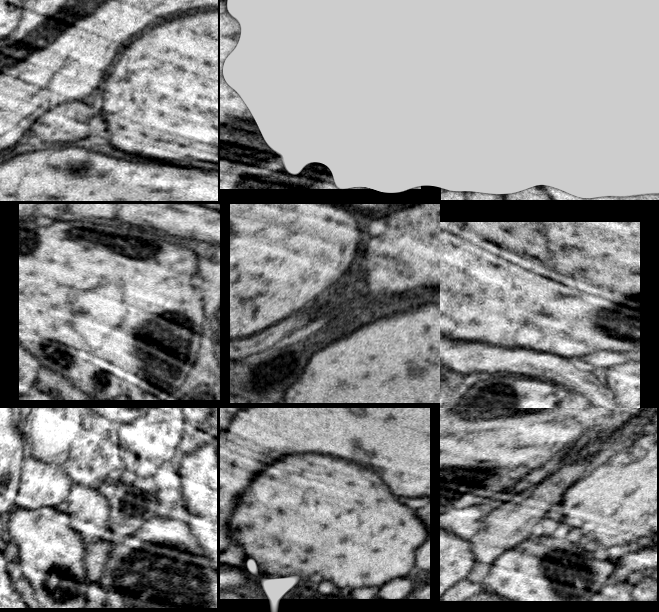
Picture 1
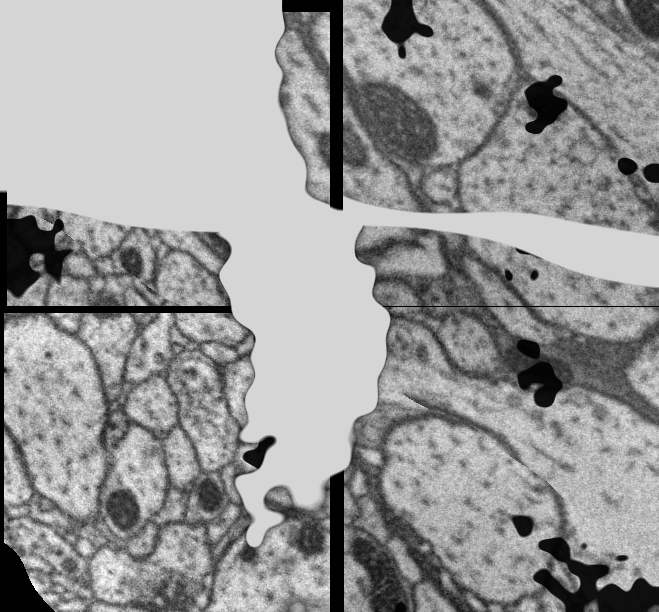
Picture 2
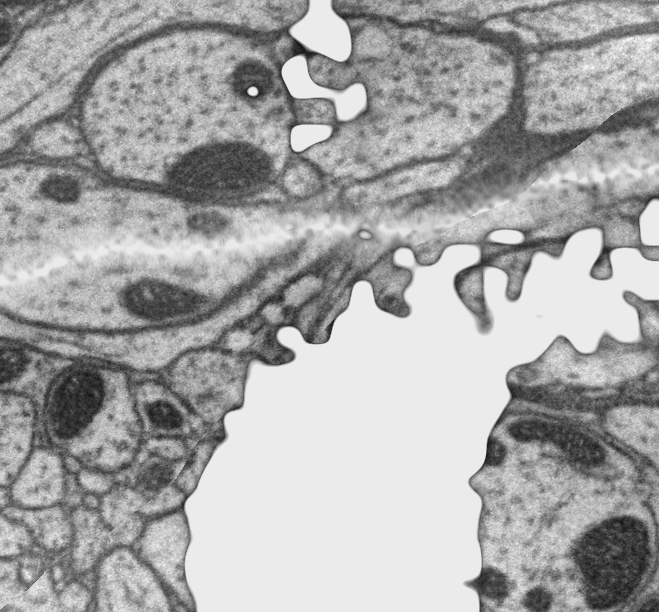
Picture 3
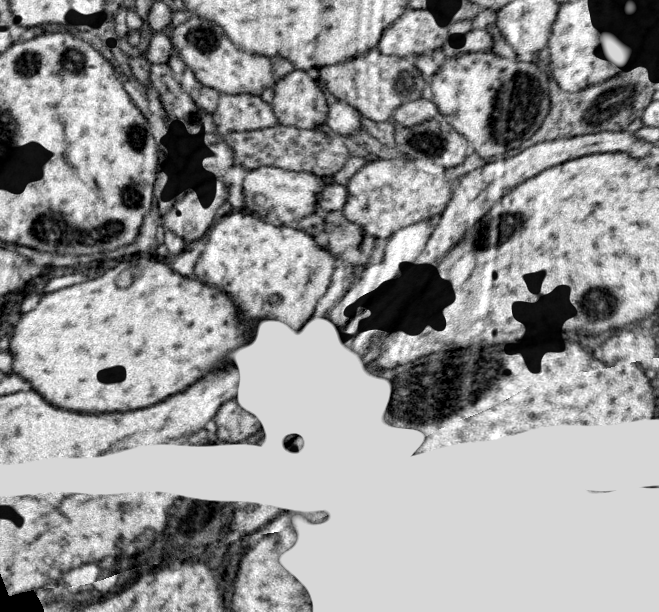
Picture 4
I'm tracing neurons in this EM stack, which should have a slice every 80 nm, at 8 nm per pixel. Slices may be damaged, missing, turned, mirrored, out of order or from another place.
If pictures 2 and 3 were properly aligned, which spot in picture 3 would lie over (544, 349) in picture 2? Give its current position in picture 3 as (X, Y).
(471, 168)

